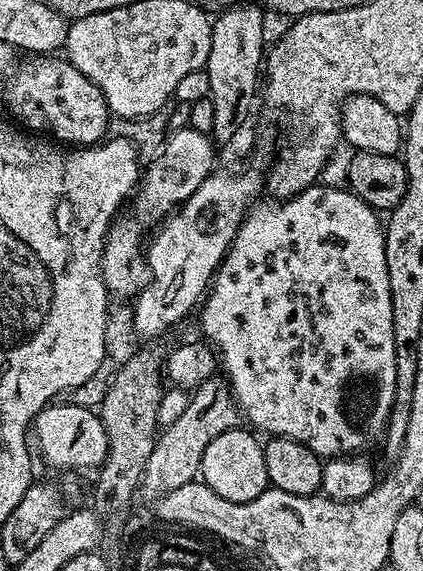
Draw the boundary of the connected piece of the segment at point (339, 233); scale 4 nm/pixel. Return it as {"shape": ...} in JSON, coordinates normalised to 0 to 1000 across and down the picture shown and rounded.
{"shape":[[[745,320],[723,333],[709,335],[695,347],[681,347],[676,350],[626,350],[629,352],[612,350],[608,356],[593,359],[591,371],[584,373],[572,392],[563,396],[563,403],[553,413],[553,424],[544,427],[544,438],[534,443],[534,452],[515,462],[515,473],[506,476],[494,508],[485,515],[482,525],[473,534],[473,548],[478,541],[480,583],[475,583],[475,588],[511,613],[522,651],[530,655],[532,665],[544,676],[544,687],[553,692],[553,704],[563,709],[565,725],[570,725],[579,736],[584,730],[584,734],[593,737],[589,743],[598,746],[603,753],[622,751],[622,755],[629,757],[629,762],[636,762],[638,765],[678,765],[693,772],[704,772],[719,783],[735,786],[747,799],[764,804],[816,800],[820,797],[844,795],[849,790],[865,790],[865,785],[870,785],[872,779],[889,778],[891,781],[896,774],[905,771],[905,764],[913,757],[913,744],[920,741],[920,723],[927,720],[929,713],[929,699],[936,692],[939,671],[936,594],[929,592],[927,510],[920,508],[920,478],[915,448],[910,445],[913,405],[905,382],[896,378],[877,359],[861,356],[861,349],[851,349],[839,338],[830,338],[825,329],[790,329],[759,320]]]}

